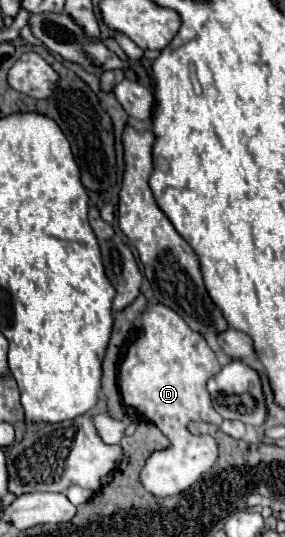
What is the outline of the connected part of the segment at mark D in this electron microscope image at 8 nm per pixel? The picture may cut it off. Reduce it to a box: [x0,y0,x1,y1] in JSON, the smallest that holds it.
[119,304,223,498]

